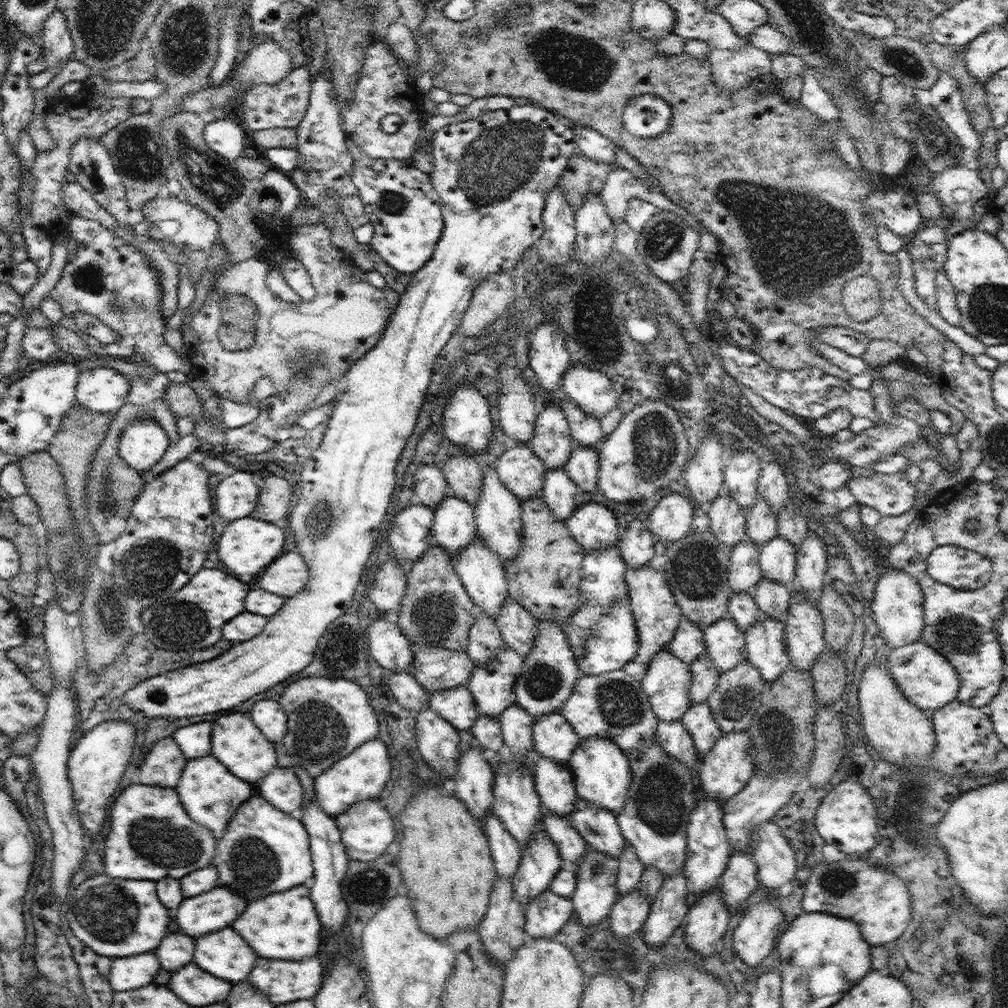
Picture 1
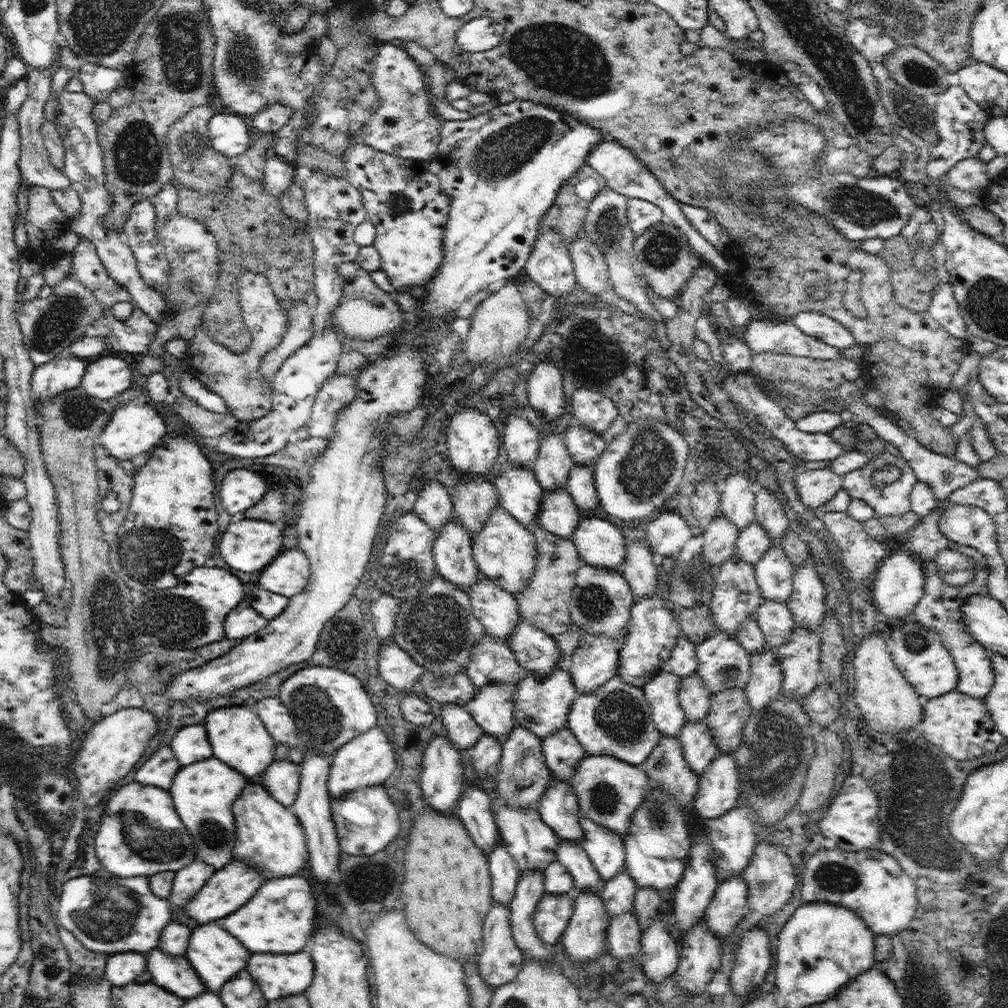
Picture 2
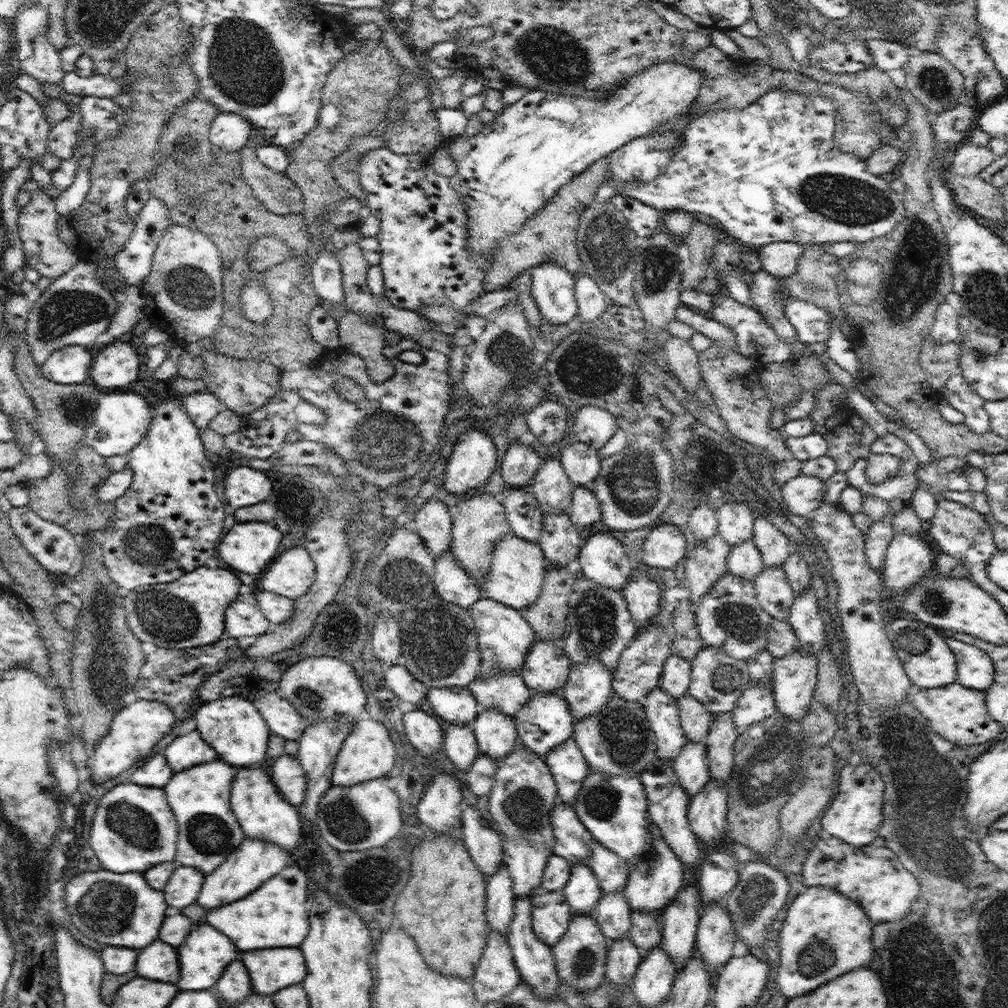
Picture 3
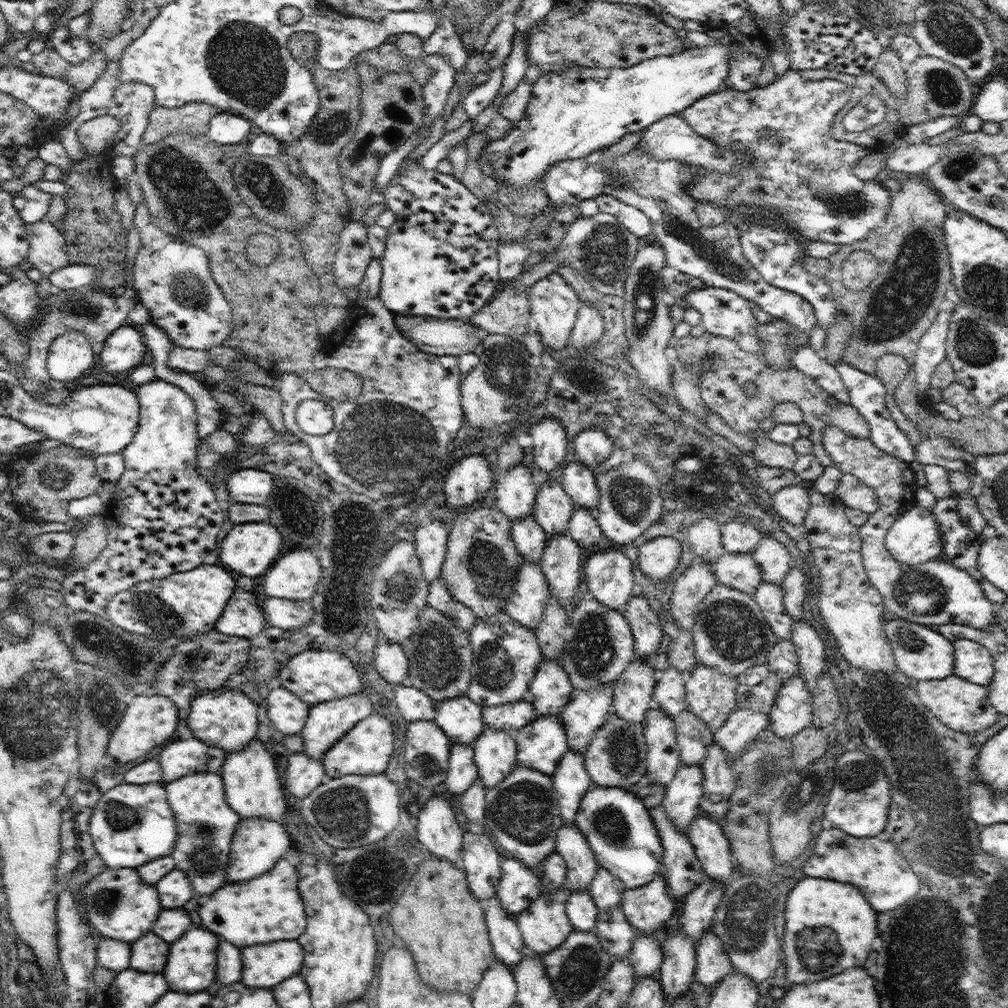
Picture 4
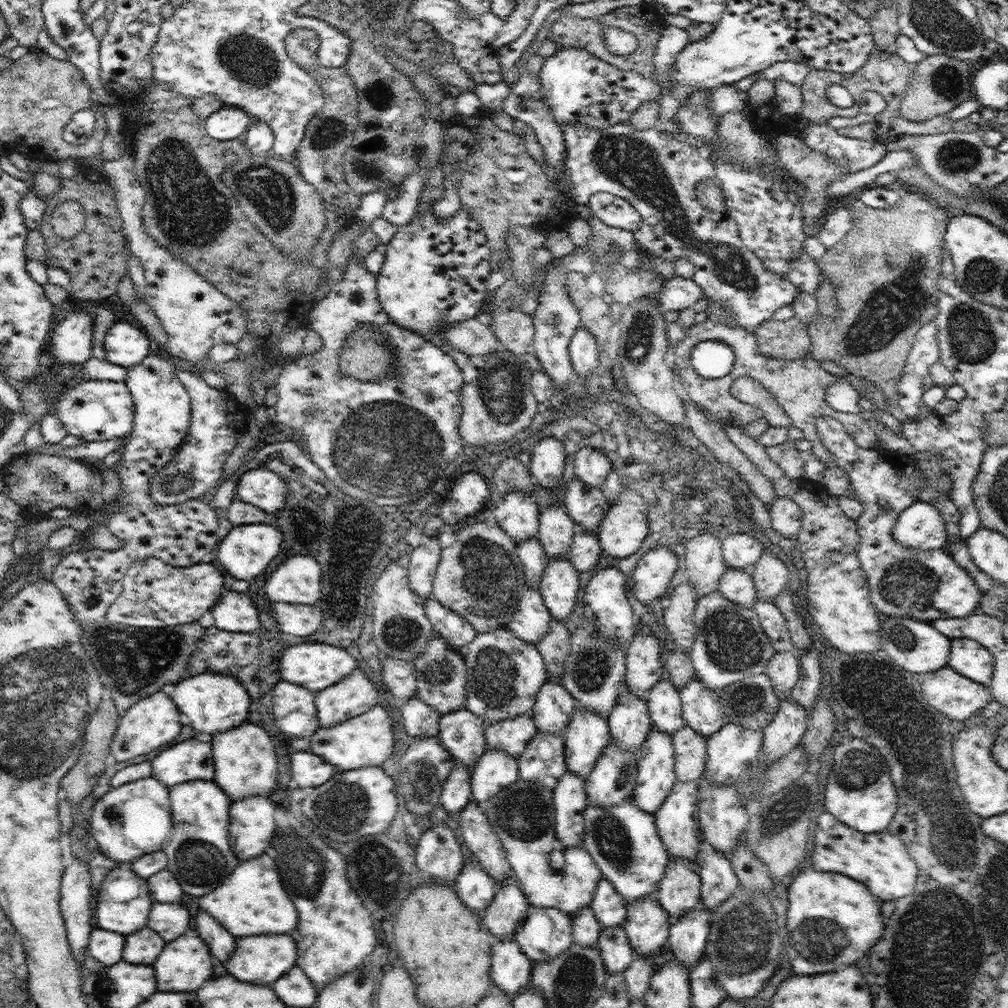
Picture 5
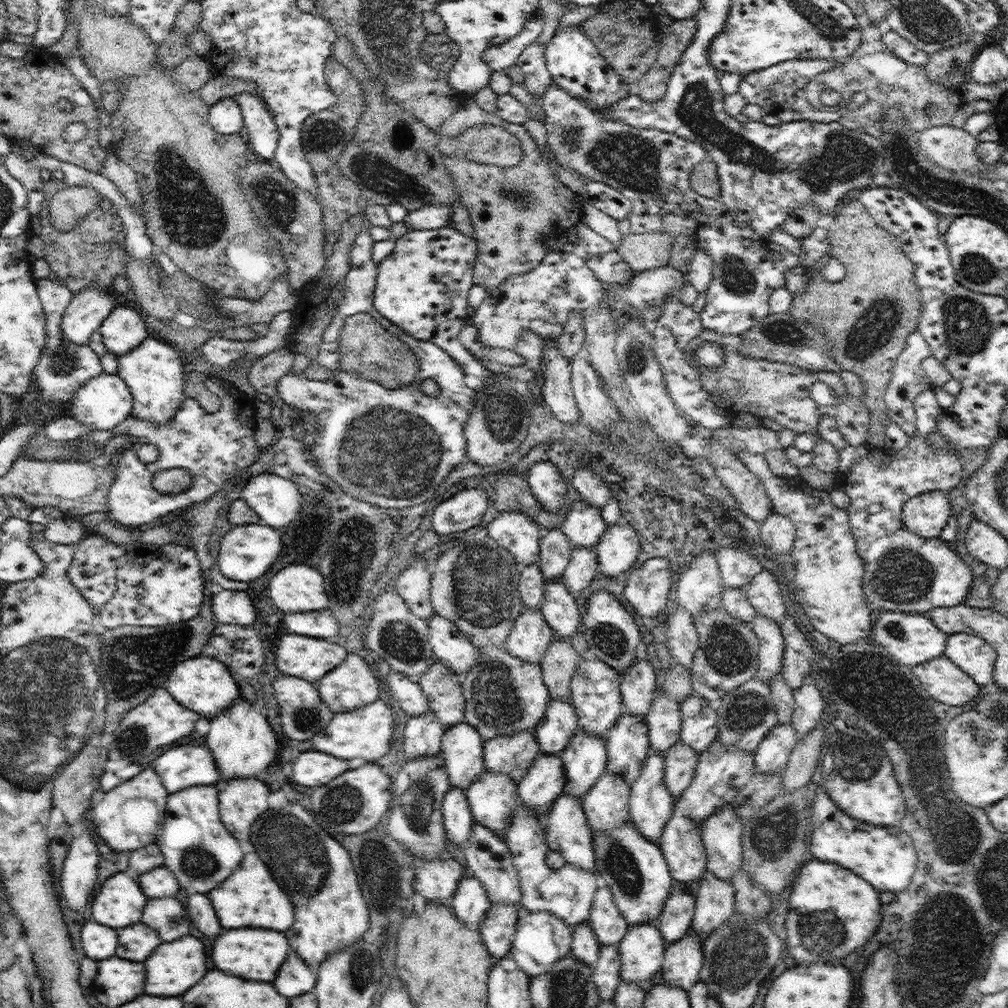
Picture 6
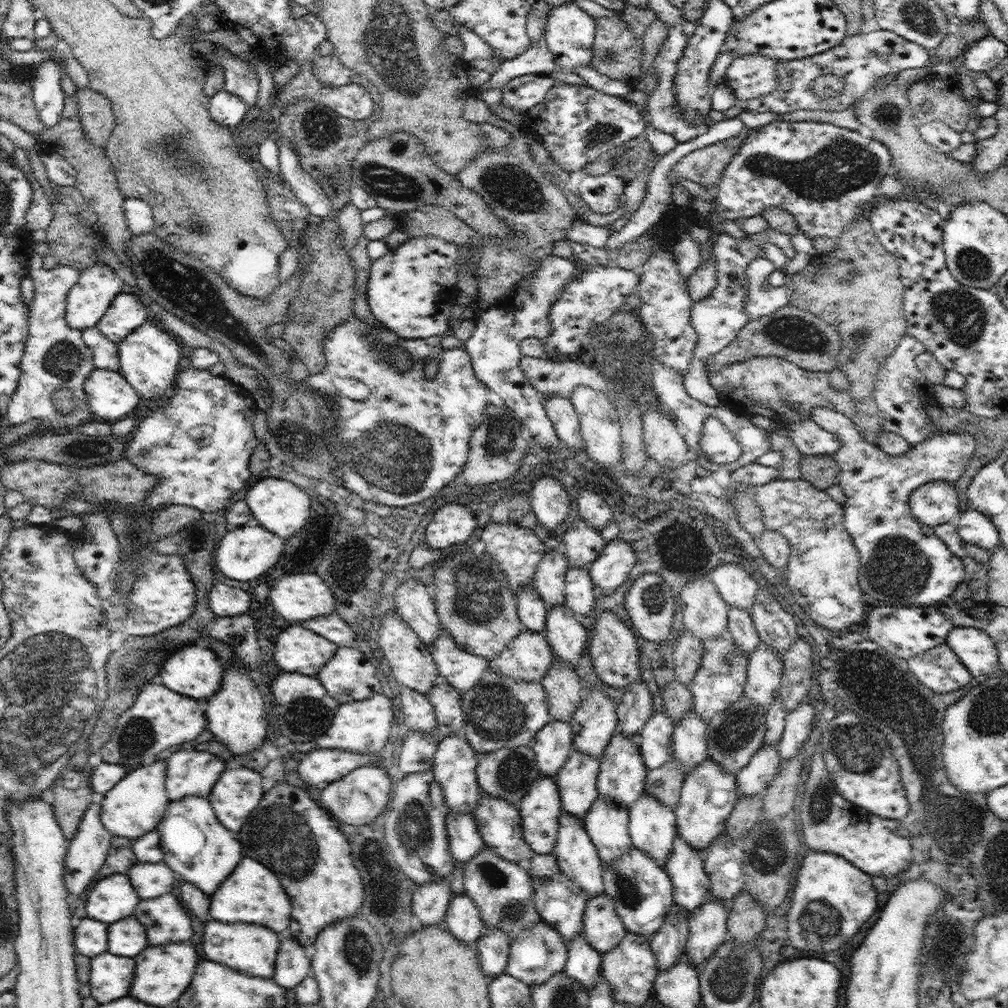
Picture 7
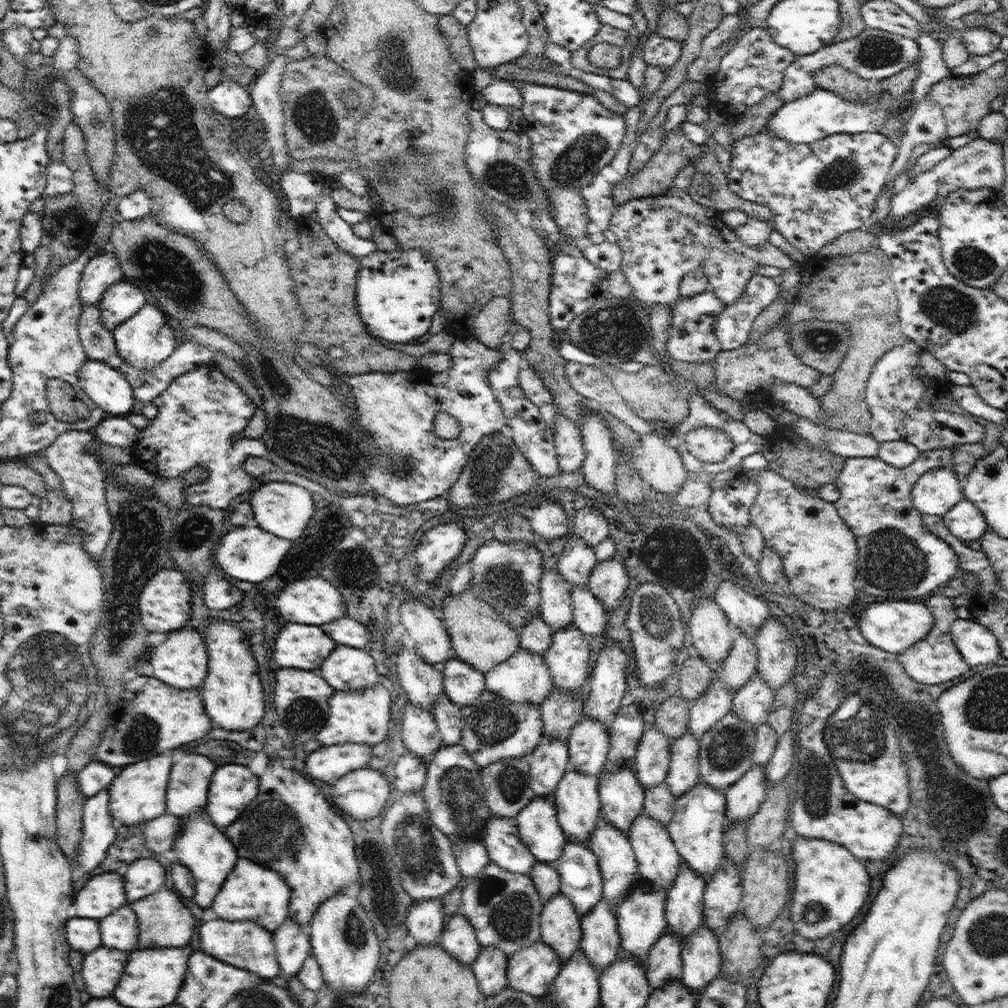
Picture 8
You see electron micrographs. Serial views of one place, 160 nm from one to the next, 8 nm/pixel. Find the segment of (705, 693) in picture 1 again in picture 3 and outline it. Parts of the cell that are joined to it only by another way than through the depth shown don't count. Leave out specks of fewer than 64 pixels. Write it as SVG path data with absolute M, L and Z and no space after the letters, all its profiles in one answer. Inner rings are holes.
M686 691L678 700L680 724L686 735L687 742L705 740L713 721L713 714Z

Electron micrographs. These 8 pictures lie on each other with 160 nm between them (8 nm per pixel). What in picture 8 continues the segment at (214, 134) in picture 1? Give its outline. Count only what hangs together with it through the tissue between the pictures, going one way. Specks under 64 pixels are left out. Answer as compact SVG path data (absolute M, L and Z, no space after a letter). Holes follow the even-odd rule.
M225 76L214 88L209 89L207 95L212 109L230 119L241 117L253 106L249 88Z

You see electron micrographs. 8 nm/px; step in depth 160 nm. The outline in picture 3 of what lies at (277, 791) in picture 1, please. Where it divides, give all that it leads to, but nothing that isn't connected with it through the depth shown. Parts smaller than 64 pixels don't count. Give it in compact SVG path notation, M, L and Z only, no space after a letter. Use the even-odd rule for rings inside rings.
M280 756L269 774L277 790L291 805L300 805L303 802L307 778L296 756Z

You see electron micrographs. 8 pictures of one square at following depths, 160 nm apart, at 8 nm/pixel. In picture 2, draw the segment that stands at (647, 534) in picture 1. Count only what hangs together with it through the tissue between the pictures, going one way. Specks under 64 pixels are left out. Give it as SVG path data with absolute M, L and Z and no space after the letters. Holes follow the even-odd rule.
M643 540L627 542L625 559L620 571L632 590L632 596L638 599L652 598L656 595L656 565L652 562L652 549Z

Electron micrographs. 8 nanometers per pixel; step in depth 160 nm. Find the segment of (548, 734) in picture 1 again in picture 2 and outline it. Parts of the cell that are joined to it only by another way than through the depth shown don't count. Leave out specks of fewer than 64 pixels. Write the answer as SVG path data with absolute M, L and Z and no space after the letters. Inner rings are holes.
M568 727L557 731L541 739L542 752L552 776L569 782L587 752Z

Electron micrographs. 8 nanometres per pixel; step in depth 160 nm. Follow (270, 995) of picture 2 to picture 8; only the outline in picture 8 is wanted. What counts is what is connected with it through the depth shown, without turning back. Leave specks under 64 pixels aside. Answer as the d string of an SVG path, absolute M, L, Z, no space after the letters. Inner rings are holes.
M212 920L200 926L200 942L202 950L216 960L232 964L236 968L264 976L264 980L282 974L272 942L272 934L260 928L254 922L228 922L228 920Z

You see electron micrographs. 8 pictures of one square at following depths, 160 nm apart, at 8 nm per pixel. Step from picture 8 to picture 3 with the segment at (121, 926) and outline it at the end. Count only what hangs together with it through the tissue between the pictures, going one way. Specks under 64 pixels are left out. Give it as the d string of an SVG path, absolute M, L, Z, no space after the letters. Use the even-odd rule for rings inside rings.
M156 938L152 946L137 952L135 971L142 977L176 984L180 980L178 950Z

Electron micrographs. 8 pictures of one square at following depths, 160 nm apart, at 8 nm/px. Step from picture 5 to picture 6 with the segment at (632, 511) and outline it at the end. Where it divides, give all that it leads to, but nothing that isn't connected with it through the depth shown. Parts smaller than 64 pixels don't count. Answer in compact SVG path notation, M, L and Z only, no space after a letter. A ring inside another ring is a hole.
M621 522L607 526L605 534L594 546L601 574L617 577L626 572L640 550L640 536L632 526Z

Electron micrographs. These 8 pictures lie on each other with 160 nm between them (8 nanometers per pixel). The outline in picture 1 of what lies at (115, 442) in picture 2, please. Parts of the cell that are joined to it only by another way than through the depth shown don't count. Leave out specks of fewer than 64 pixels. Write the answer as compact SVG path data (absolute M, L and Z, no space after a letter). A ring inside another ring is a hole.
M137 418L120 435L119 456L138 473L150 470L170 445L166 431L152 418Z

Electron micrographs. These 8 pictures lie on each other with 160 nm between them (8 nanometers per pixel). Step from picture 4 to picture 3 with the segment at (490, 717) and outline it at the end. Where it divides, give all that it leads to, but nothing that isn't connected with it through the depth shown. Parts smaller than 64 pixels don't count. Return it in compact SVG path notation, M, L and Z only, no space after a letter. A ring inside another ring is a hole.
M510 671L491 677L476 677L470 685L471 692L479 702L480 713L486 709L500 709L513 716L532 696L521 671Z

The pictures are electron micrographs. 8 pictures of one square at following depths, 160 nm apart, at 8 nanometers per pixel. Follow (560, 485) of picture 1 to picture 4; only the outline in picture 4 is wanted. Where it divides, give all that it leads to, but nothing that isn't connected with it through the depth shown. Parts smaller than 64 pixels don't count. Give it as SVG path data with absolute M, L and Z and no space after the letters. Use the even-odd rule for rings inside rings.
M568 532L558 534L547 540L544 552L539 563L546 575L550 596L558 598L558 602L570 607L574 602L574 595L580 584L580 572L584 570L584 559L582 558L582 547Z

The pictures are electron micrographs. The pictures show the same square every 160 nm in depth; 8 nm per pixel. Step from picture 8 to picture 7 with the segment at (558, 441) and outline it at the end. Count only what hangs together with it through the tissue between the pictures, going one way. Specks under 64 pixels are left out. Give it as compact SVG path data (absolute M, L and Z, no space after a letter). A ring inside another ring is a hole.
M552 395L543 398L543 405L559 440L574 452L582 449L583 438L581 437L579 418L571 399Z

